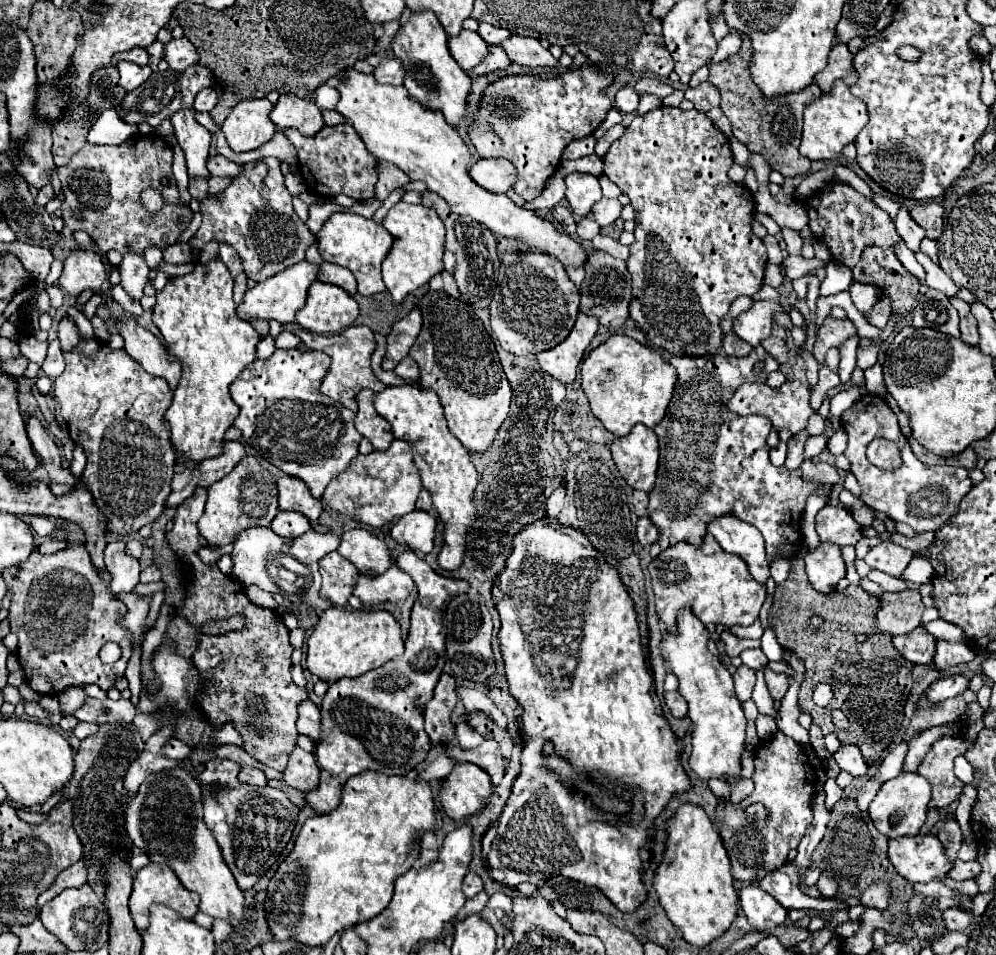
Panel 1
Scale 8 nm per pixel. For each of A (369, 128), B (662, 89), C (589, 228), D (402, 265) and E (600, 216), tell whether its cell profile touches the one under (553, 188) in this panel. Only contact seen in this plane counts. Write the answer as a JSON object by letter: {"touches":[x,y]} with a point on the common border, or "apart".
{"A":{"touches":[528,209]},"B":"apart","C":"apart","D":"apart","E":"apart"}

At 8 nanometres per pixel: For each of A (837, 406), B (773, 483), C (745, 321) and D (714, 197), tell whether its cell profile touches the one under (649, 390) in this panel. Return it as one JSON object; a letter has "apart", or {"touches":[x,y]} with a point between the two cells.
{"A":"apart","B":{"touches":[672,393]},"C":"apart","D":{"touches":[655,348]}}

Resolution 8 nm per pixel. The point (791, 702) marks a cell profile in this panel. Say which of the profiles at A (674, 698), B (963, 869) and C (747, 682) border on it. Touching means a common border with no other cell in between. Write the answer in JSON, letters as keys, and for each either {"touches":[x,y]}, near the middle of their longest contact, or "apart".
{"A":"apart","B":"apart","C":"apart"}

